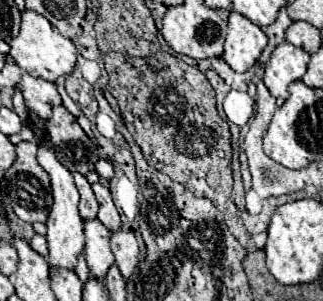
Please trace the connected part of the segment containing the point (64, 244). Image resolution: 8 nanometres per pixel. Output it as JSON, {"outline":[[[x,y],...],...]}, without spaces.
{"outline":[[[29,112],[29,120],[23,122],[35,132],[35,138],[39,138],[39,152],[37,160],[43,166],[43,170],[51,178],[51,188],[53,188],[53,206],[47,218],[47,244],[49,244],[49,264],[51,266],[63,266],[63,268],[75,268],[77,254],[83,252],[85,248],[85,234],[83,234],[83,218],[79,216],[79,192],[75,188],[75,180],[71,172],[57,160],[55,148],[47,136],[45,122],[35,116],[35,112]]]}

